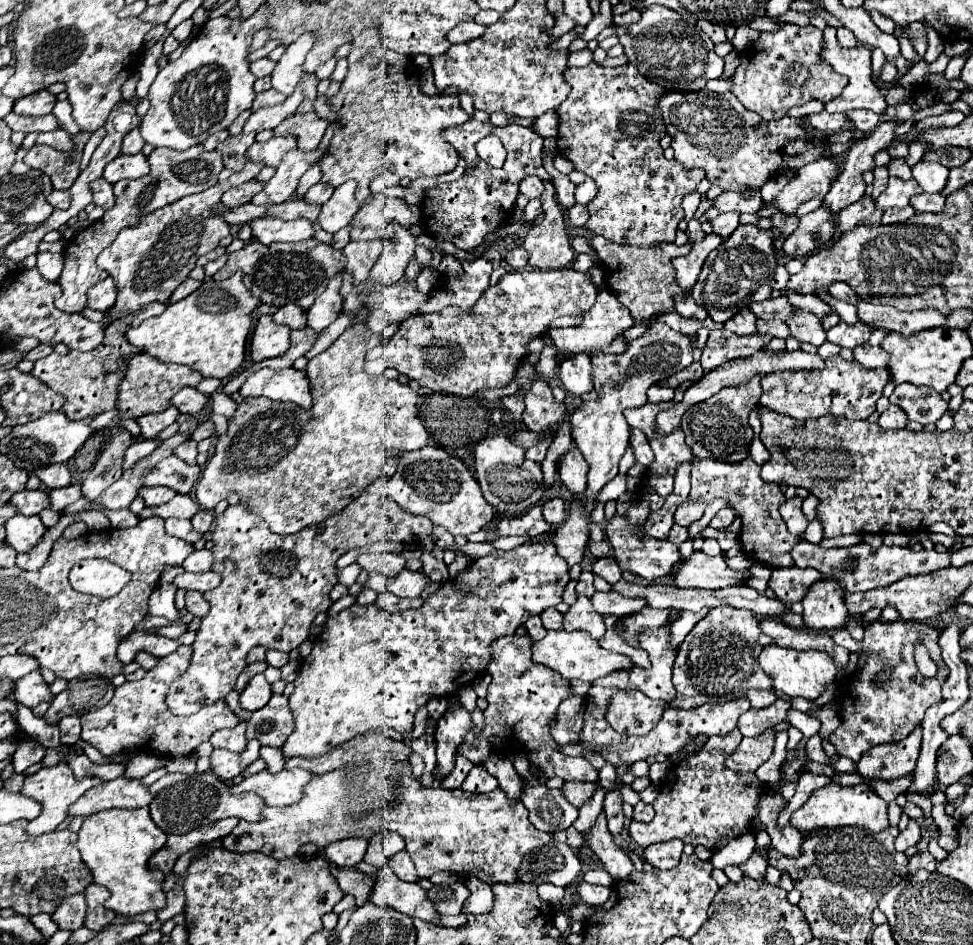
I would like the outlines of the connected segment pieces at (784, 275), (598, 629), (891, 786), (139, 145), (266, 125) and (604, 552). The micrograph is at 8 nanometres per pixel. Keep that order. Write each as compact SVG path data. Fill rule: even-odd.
M779 265L779 269L775 269L775 275L773 275L773 283L771 283L771 287L773 287L773 289L785 289L789 277L791 277L791 275L787 273L787 269L785 269L783 265Z
M579 595L577 601L569 607L569 611L563 617L563 629L565 631L587 631L593 639L601 639L605 635L605 623L603 617L593 611L591 599Z
M909 775L907 777L901 777L901 779L895 779L895 781L867 781L873 789L877 789L877 793L887 801L895 801L897 795L905 793L905 787L909 787Z
M135 127L133 131L129 131L129 135L125 135L121 153L123 153L123 155L133 155L133 153L139 153L139 151L143 149L143 145L145 145L145 141L143 141L143 137L141 137L139 129Z
M297 85L295 91L283 103L251 113L251 117L247 119L243 131L245 133L251 133L251 131L259 133L263 129L275 129L281 121L295 115L295 109L301 105L301 101L303 101L303 85Z
M589 539L587 549L591 551L593 557L607 557L607 555L611 555L611 547L609 547L609 541L607 541L607 539L603 539L603 541L593 541L593 539Z

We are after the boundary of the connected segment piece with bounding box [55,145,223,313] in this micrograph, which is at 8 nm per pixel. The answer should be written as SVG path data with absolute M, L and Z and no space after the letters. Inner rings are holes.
M193 145L185 151L175 151L175 149L155 149L149 157L147 157L149 165L151 165L151 173L145 177L139 177L135 181L131 179L121 179L113 185L115 189L115 197L117 197L117 189L119 189L119 197L113 209L105 211L105 215L89 225L87 229L83 229L81 233L75 233L71 237L71 241L67 243L63 255L65 255L65 267L63 273L59 277L59 285L61 285L61 297L55 299L55 307L65 311L65 313L79 313L87 307L87 289L93 287L95 283L103 281L109 273L99 269L95 259L97 255L109 247L117 233L125 227L135 227L141 223L141 219L149 213L153 213L155 209L161 209L189 193L201 193L209 187L213 187L217 183L219 173L223 171L223 159L219 151L205 151L203 145Z

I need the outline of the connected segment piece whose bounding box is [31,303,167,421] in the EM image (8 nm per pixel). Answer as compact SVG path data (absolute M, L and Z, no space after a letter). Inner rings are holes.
M149 303L137 311L133 311L131 315L113 321L107 329L105 329L105 339L99 347L91 349L91 351L69 351L67 355L59 355L59 353L51 353L39 361L35 361L35 367L31 371L31 375L35 375L37 379L41 379L47 387L51 387L55 393L61 393L67 397L65 401L65 415L69 415L69 419L83 419L87 415L93 413L101 413L101 411L109 411L115 409L117 405L117 397L119 397L119 385L125 377L125 369L127 369L127 357L131 355L139 355L141 349L135 345L129 345L125 339L125 331L129 327L139 325L143 319L151 317L151 315L161 315L165 311L167 305L163 303Z

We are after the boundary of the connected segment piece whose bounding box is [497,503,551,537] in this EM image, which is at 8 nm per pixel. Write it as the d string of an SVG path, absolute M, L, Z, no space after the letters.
M537 503L529 513L521 515L521 517L503 517L497 523L497 533L501 537L505 537L505 535L535 537L535 535L541 535L545 531L551 531L551 527L543 519L543 505L541 503Z

